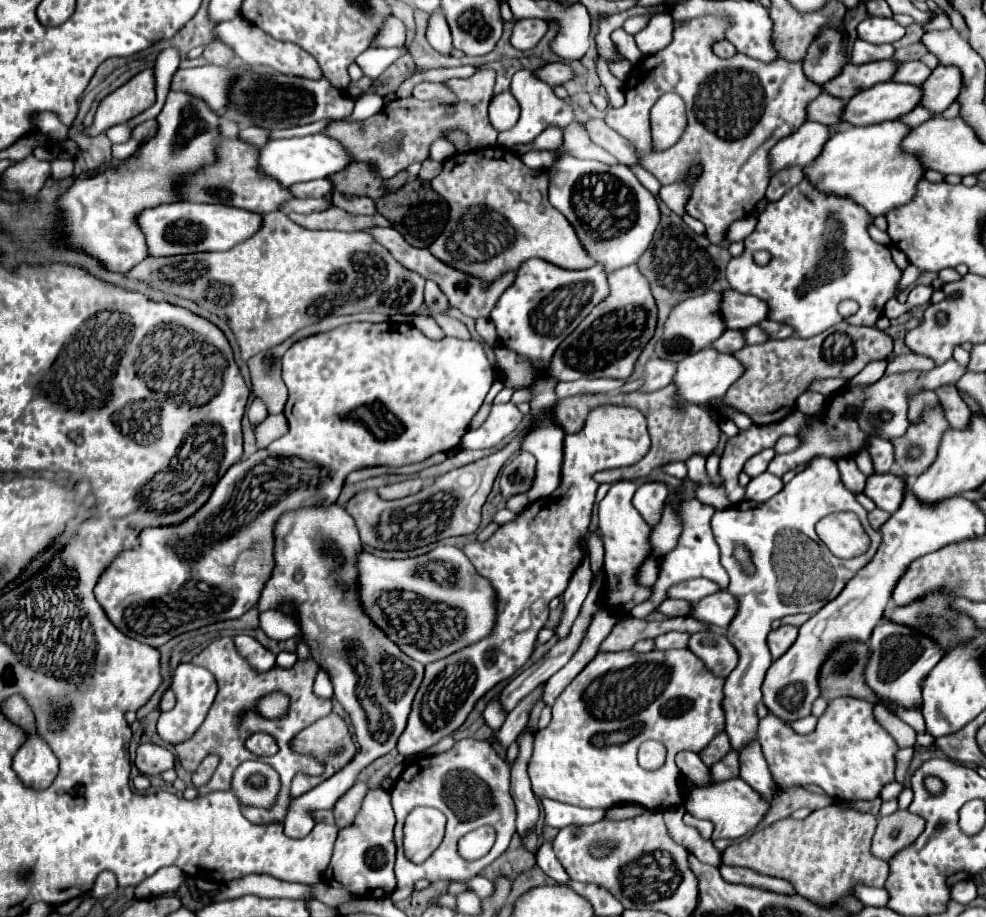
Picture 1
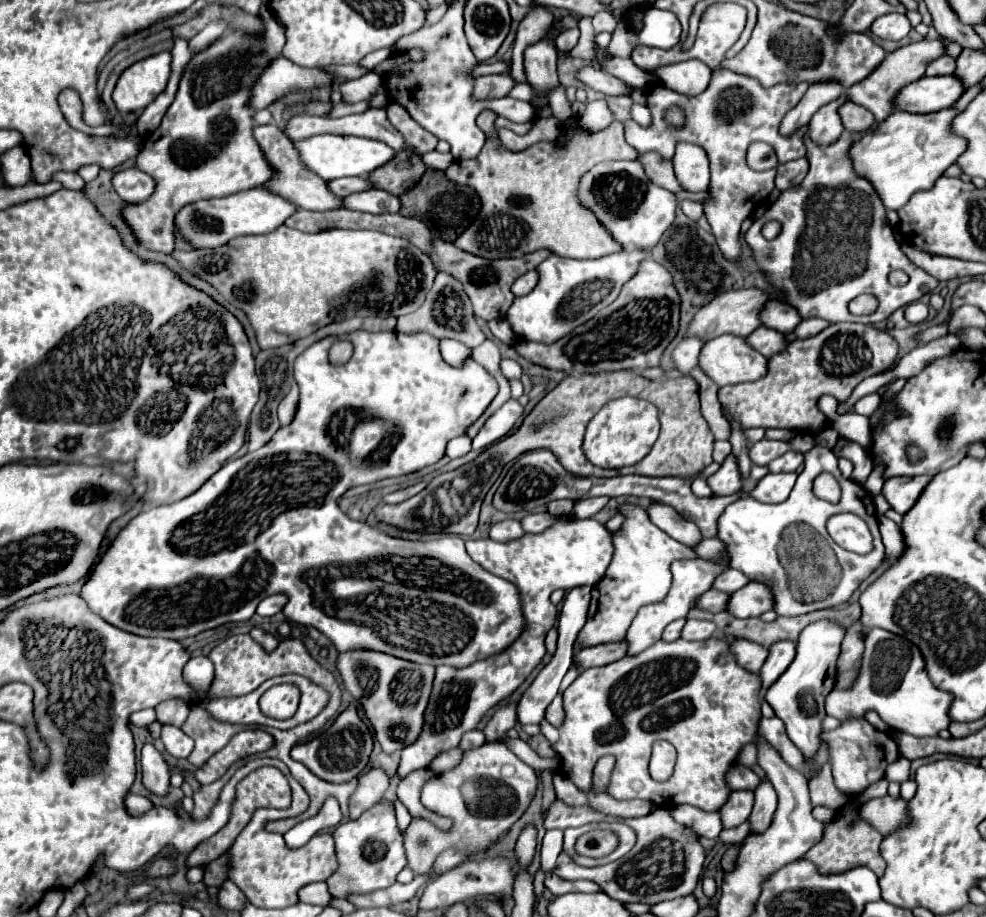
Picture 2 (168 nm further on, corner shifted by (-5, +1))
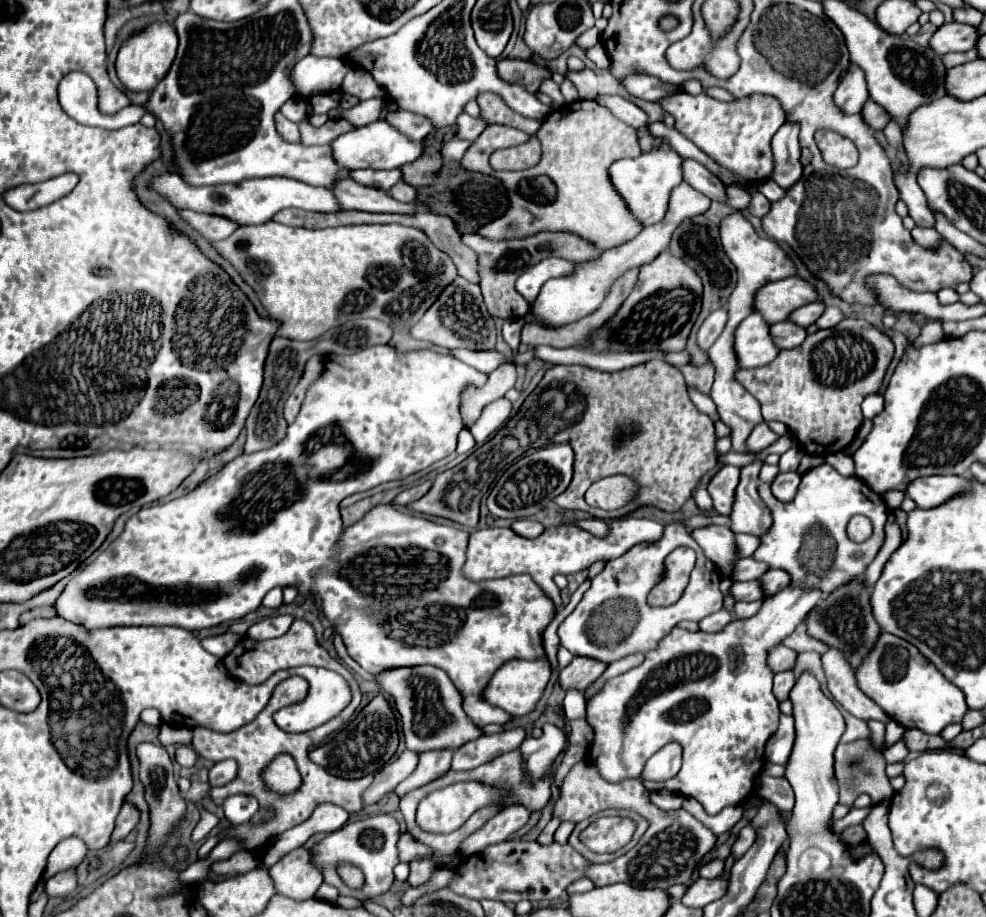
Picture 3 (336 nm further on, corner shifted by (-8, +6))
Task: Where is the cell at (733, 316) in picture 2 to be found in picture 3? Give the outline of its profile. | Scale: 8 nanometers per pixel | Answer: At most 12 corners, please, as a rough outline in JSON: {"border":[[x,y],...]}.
{"border":[[787,277],[757,291],[755,311],[769,325],[817,301],[807,281]]}

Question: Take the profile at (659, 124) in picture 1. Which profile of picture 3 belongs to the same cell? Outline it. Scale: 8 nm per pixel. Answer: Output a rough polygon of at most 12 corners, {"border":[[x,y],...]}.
{"border":[[683,159],[683,181],[725,201],[725,183],[695,159]]}

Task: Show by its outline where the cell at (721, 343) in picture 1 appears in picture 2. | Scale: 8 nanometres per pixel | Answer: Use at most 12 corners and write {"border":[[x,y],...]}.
{"border":[[766,328],[752,332],[748,342],[766,358],[788,346],[784,334]]}

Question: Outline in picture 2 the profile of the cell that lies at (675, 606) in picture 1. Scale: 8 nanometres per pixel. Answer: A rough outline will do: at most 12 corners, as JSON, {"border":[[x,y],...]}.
{"border":[[710,588],[696,598],[696,606],[708,612],[724,612],[728,592]]}

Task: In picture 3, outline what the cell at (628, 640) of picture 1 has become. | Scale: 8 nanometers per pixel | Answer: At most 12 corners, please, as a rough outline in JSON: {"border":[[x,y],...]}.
{"border":[[573,657],[559,671],[563,689],[585,691],[605,669],[597,659]]}

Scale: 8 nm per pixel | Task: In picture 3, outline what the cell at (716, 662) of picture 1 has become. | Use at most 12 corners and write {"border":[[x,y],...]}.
{"border":[[785,645],[767,653],[769,667],[777,671],[793,669],[795,651]]}

